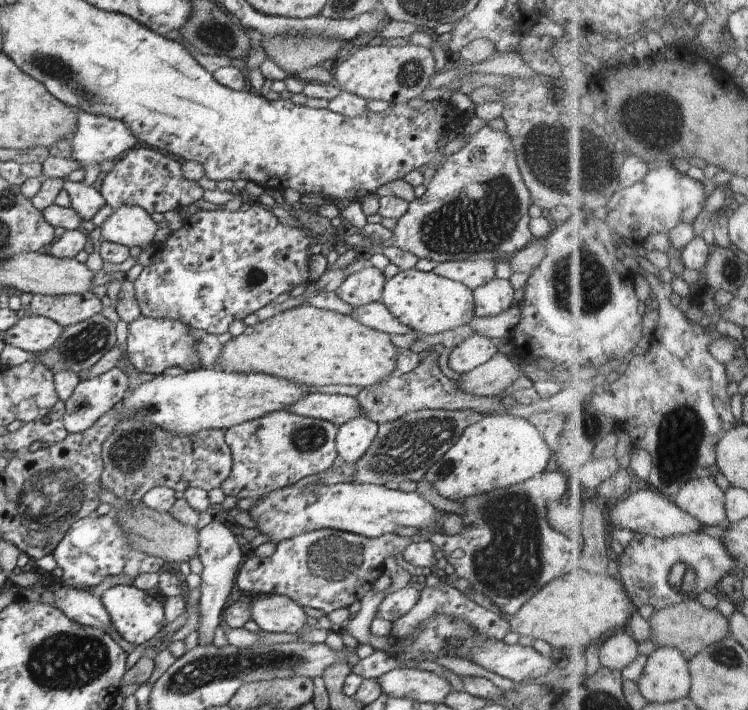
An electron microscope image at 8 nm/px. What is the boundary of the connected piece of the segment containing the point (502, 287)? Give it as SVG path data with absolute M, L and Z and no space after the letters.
M494 278L473 290L474 317L486 318L506 312L512 307L514 290L509 280Z

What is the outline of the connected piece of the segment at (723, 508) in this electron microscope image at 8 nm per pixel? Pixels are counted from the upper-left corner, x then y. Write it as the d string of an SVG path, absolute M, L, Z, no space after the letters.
M714 477L688 482L675 500L706 526L727 524L729 521L727 492Z

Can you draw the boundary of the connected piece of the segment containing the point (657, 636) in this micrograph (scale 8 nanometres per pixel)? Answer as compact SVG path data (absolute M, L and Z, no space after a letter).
M690 598L675 606L662 609L651 620L654 628L652 641L659 647L680 648L688 659L693 660L706 648L729 638L732 633L732 620L717 609L710 609L704 606L700 600Z

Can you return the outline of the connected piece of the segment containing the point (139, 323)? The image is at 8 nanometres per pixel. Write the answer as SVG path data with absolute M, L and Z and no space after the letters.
M138 316L128 326L128 340L126 340L127 358L140 373L162 375L166 368L182 367L186 371L194 371L200 366L200 356L196 352L196 336L188 324L180 320L160 320Z

